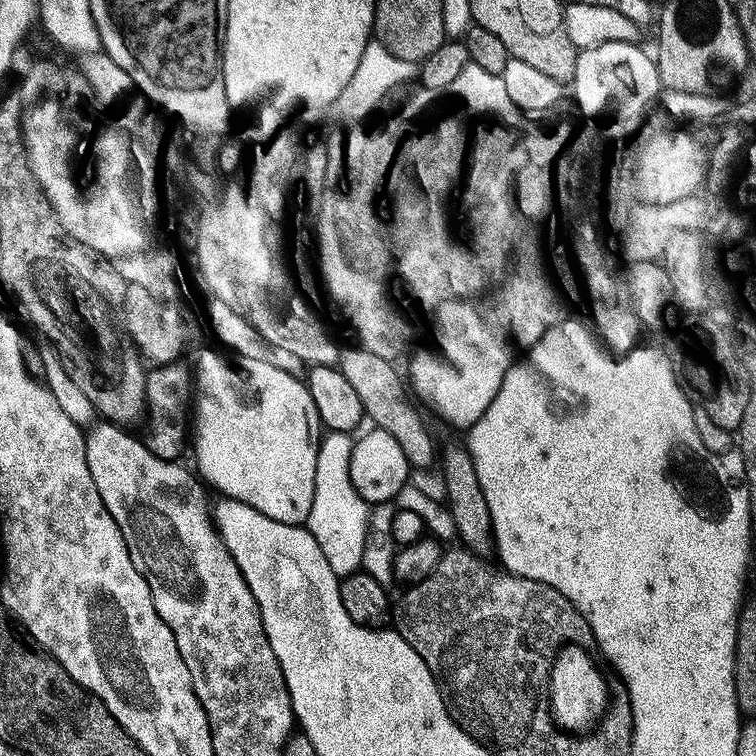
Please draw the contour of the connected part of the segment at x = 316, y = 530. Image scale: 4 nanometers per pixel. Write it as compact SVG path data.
M328 432L319 441L315 460L314 501L305 527L322 547L337 578L361 569L366 537L369 534L370 506L365 503L350 482L350 454L355 441L347 432Z

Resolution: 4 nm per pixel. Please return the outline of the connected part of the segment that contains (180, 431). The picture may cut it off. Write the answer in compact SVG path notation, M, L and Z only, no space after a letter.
M184 362L153 367L144 377L146 382L146 421L148 433L142 436L146 447L158 458L173 462L181 459L184 439L190 436L190 401L194 396L194 372Z

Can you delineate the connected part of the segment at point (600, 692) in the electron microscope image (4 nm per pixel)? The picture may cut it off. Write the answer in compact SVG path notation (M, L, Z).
M569 644L560 648L552 661L551 676L548 678L546 699L550 705L552 719L557 728L573 734L584 734L595 729L605 715L610 684L602 673L596 669L596 664L591 660L589 649L578 645Z

